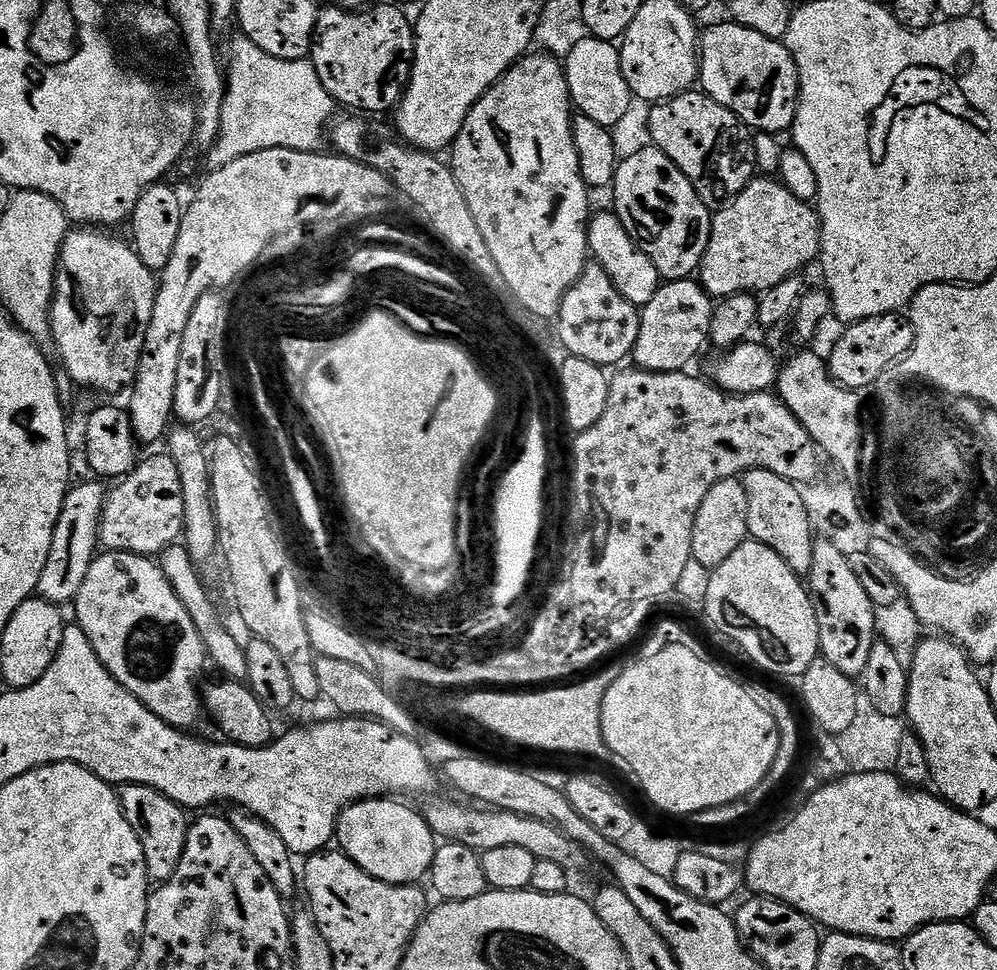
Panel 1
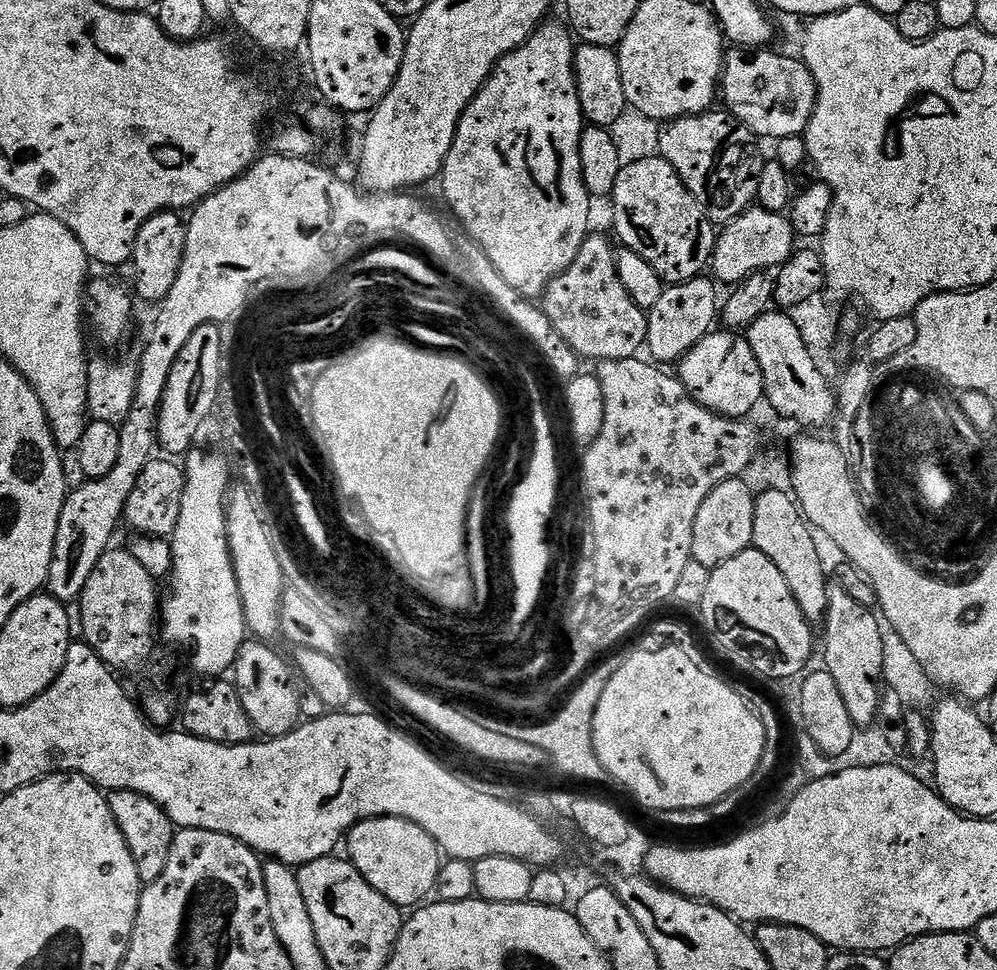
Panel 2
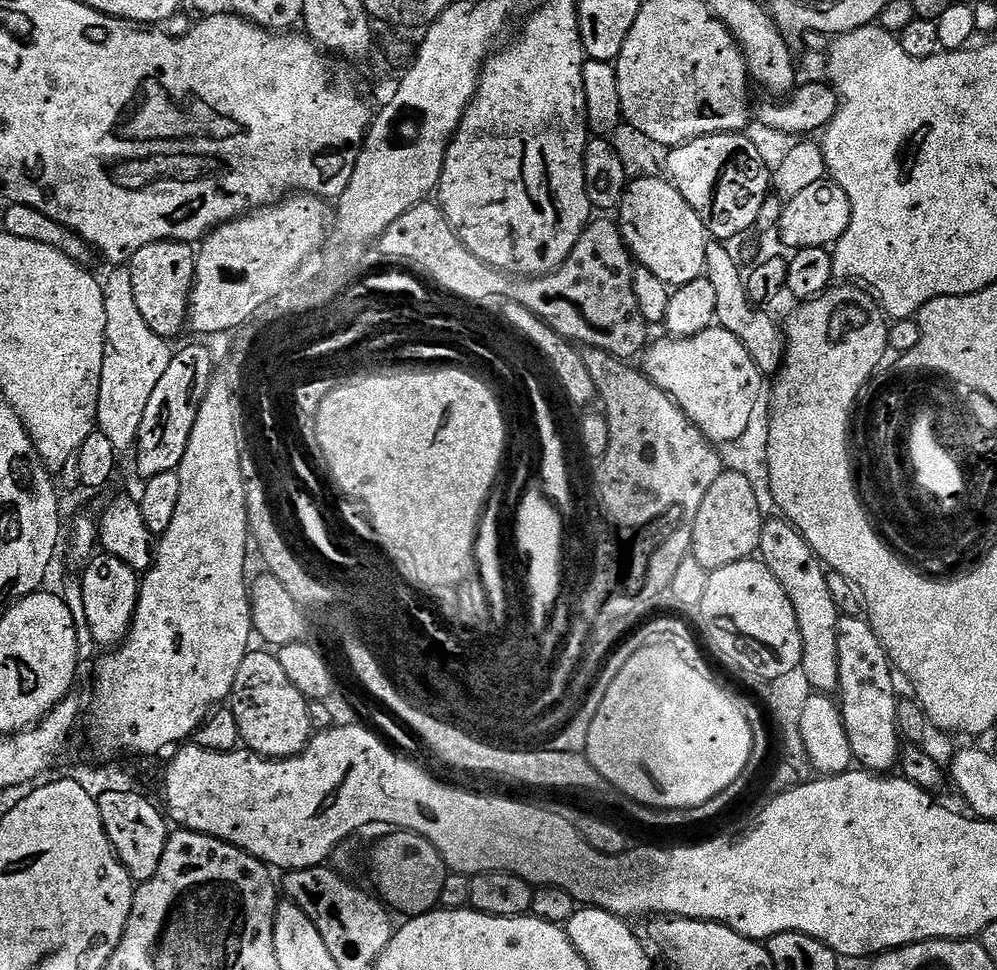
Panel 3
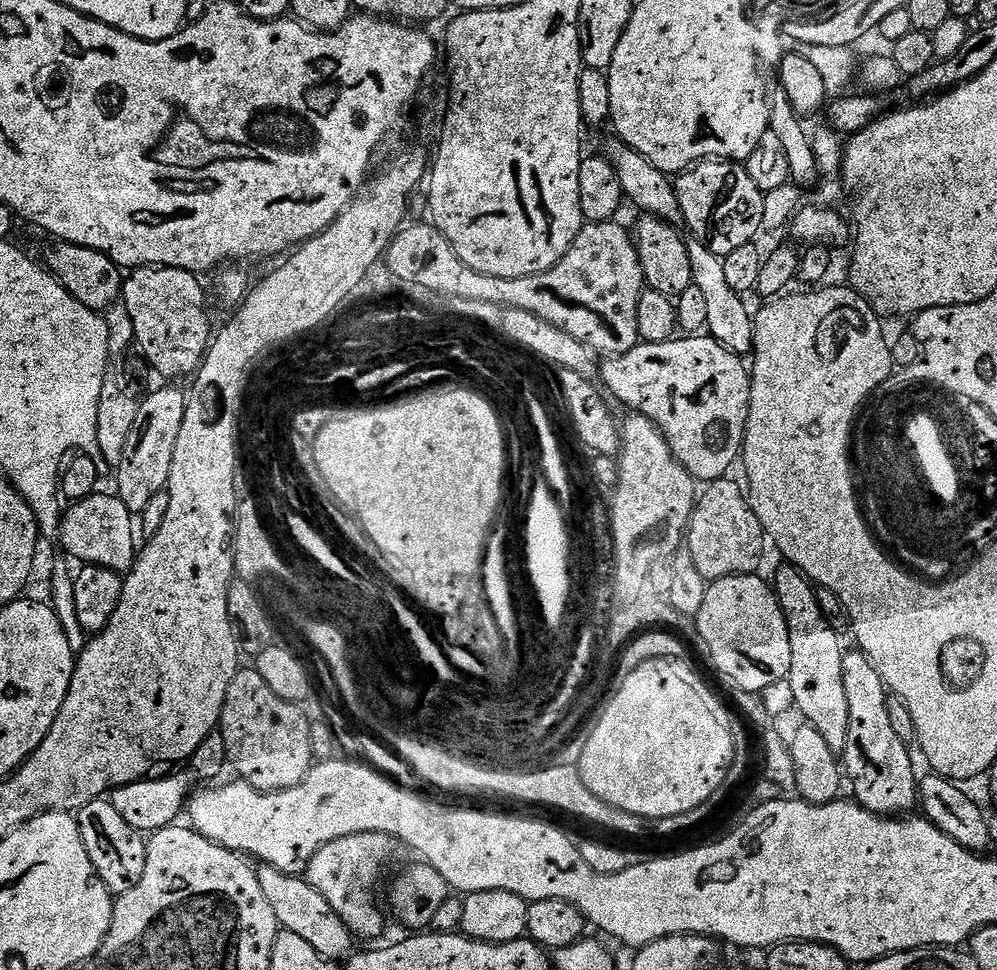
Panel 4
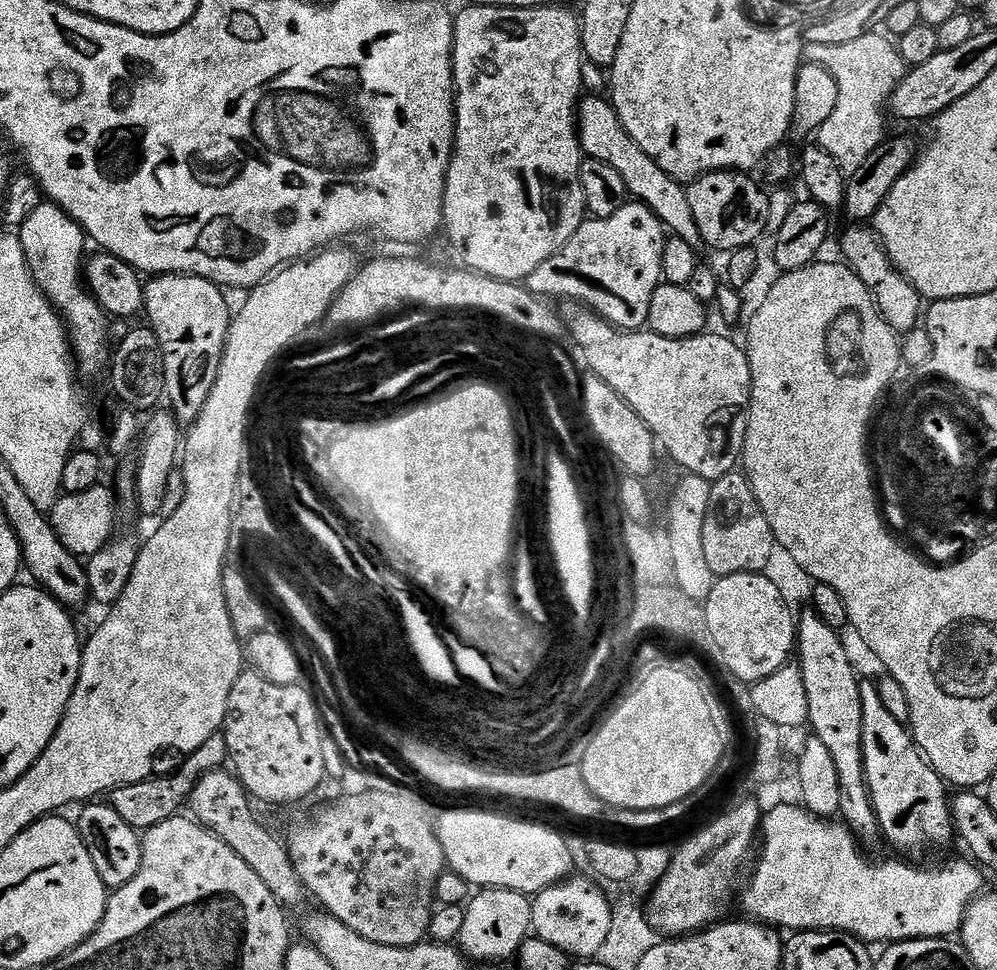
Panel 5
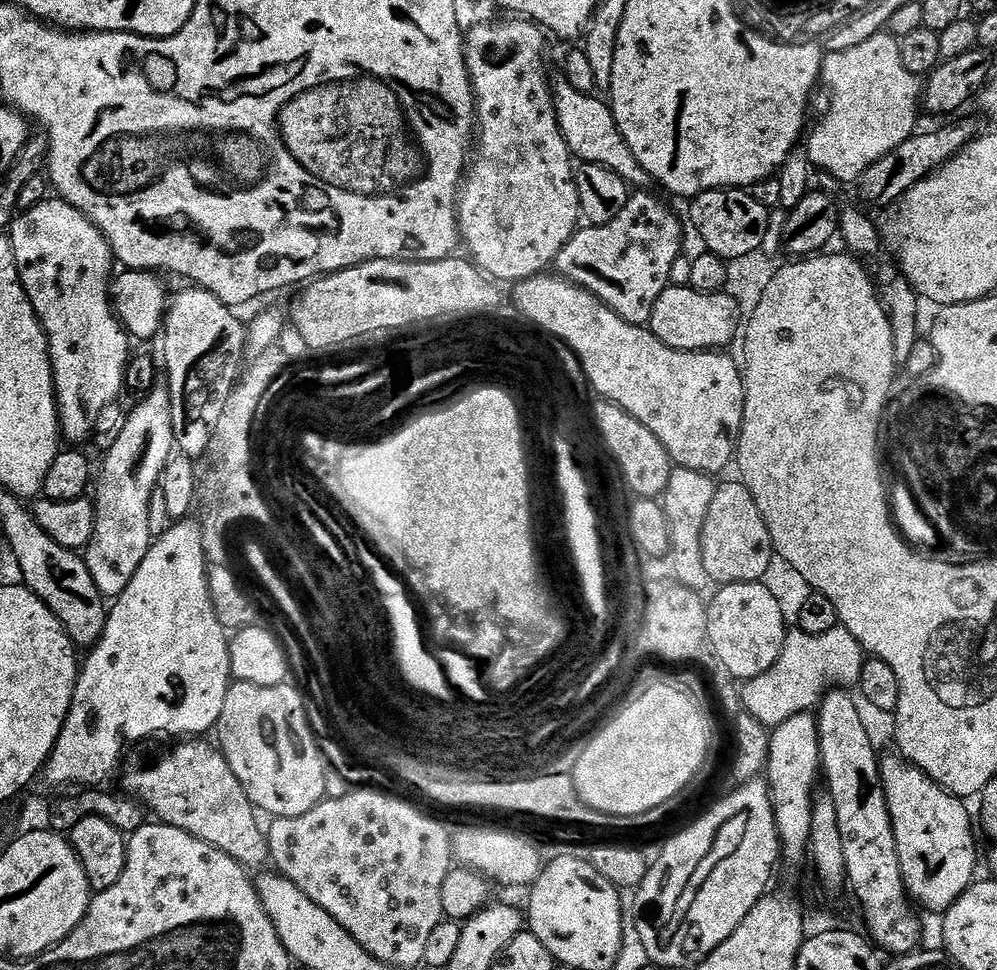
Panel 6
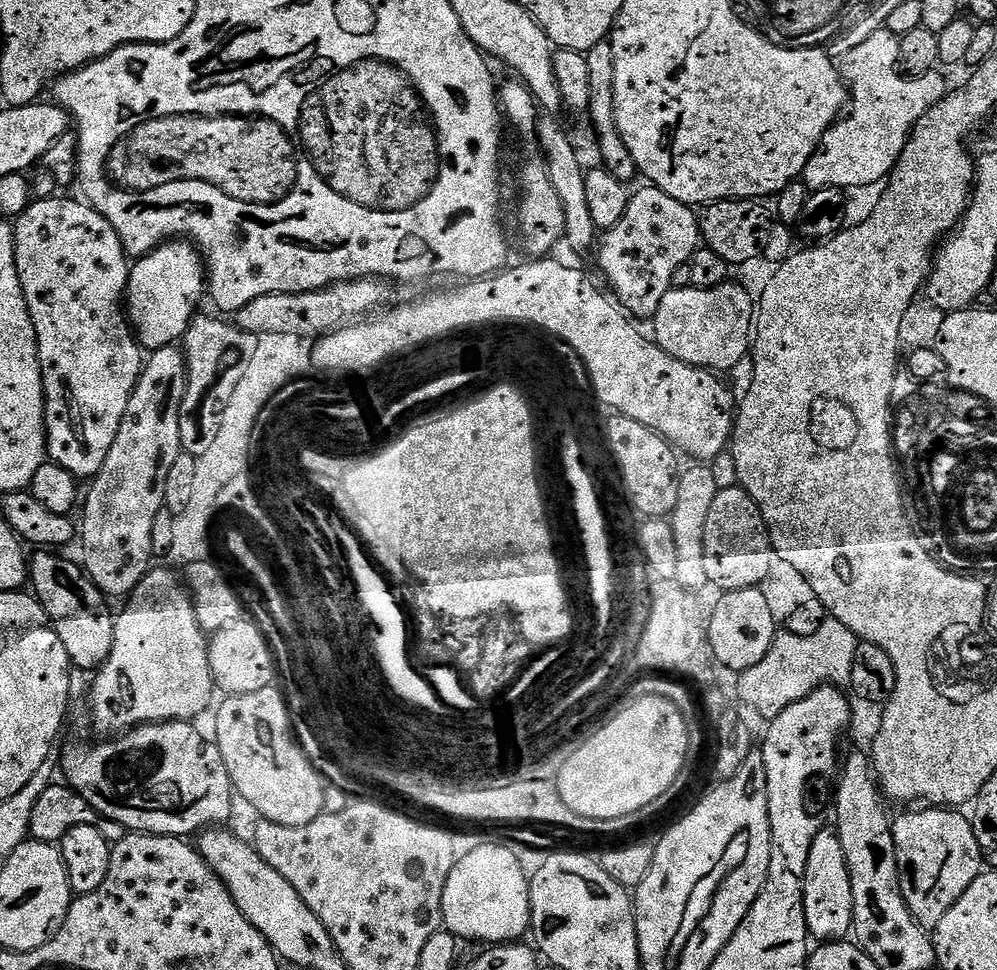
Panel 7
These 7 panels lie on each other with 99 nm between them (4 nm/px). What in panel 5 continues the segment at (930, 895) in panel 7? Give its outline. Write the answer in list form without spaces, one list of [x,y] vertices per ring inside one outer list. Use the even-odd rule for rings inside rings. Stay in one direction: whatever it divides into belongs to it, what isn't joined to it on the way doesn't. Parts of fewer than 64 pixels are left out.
[[[861,683],[860,693],[865,781],[883,839],[888,839],[900,854],[946,847],[954,840],[954,825],[950,792],[944,780],[924,759],[911,731],[886,710],[875,683]]]

